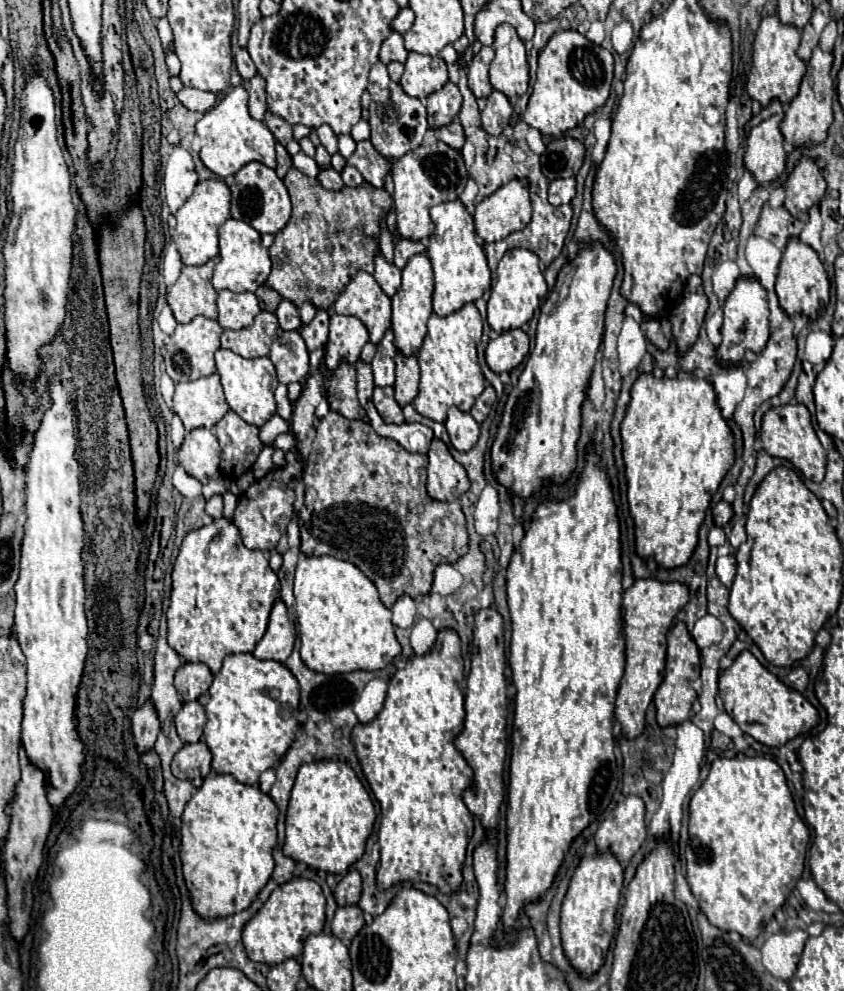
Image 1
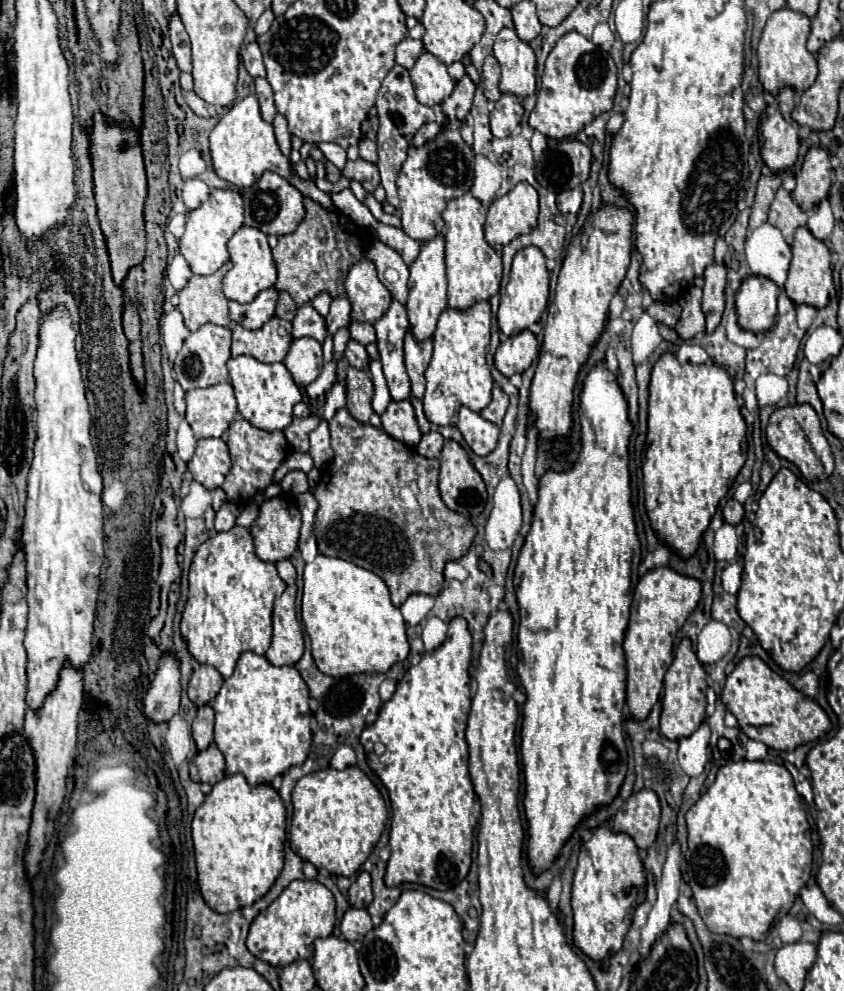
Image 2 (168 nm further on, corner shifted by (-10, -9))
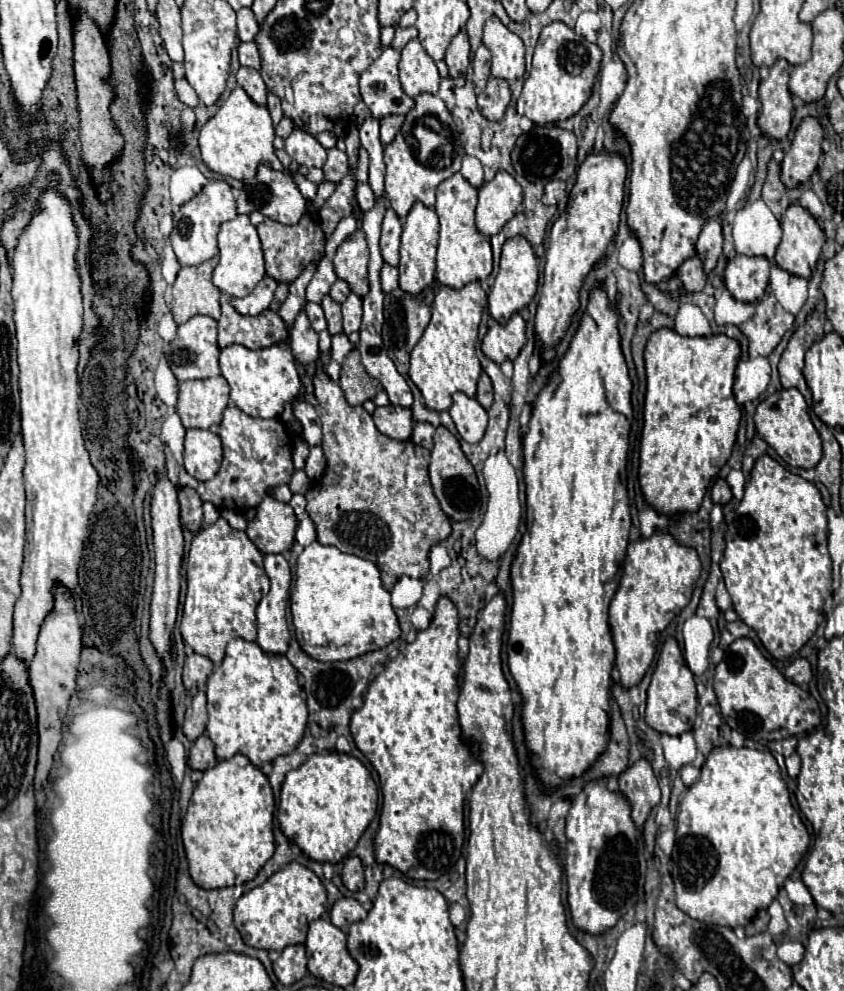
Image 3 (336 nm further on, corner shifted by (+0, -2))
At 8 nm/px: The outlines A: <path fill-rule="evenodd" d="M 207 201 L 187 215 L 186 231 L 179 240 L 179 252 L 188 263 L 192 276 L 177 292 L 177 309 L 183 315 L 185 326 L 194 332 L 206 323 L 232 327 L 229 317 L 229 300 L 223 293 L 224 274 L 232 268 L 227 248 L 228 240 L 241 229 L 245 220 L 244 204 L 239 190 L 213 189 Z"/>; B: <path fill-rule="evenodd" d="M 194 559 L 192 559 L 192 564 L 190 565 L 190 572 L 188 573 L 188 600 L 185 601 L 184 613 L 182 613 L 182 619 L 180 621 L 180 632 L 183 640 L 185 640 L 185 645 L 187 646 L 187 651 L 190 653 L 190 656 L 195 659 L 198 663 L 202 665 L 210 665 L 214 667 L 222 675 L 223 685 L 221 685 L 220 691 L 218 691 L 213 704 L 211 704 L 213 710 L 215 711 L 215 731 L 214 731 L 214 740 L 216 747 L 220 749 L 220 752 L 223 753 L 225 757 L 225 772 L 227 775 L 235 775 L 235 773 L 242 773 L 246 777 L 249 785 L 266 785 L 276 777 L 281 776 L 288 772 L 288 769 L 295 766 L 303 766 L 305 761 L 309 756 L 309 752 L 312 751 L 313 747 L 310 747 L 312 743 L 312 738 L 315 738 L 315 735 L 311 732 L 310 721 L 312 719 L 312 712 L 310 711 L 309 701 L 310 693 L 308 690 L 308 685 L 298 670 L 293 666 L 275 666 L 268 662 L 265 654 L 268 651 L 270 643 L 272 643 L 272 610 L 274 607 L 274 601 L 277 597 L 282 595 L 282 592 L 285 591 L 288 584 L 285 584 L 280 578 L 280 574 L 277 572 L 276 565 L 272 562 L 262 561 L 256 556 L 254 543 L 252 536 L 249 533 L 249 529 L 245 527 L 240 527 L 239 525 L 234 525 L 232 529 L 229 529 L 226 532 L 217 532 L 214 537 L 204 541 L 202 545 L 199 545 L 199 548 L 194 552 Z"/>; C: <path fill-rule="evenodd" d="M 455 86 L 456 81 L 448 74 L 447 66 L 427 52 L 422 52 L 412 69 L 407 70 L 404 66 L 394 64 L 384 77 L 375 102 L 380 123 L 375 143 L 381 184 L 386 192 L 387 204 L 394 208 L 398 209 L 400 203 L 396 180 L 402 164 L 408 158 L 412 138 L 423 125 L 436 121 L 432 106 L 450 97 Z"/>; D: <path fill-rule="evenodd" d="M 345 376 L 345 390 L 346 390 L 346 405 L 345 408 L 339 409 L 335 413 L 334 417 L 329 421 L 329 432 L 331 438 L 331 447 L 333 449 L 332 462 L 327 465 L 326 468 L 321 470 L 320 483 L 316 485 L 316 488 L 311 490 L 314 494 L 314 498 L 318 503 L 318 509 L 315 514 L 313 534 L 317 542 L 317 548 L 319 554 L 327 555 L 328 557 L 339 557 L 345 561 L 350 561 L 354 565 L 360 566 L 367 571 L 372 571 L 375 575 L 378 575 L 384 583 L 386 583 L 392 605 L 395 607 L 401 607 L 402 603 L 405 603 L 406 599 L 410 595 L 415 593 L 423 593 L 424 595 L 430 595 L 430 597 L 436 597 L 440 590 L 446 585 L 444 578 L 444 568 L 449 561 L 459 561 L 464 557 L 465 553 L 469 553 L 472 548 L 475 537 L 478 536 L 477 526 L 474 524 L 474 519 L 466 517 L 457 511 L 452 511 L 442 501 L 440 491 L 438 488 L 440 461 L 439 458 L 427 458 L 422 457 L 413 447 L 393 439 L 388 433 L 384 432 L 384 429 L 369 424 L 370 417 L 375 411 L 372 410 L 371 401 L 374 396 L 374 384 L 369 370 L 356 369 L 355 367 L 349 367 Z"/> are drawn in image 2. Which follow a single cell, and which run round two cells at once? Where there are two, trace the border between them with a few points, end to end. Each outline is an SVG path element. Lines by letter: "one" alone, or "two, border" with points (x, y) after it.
A: two, border (229, 261), (210, 274), (193, 274)
B: two, border (264, 655), (247, 650), (237, 659), (231, 675), (225, 680)
C: two, border (409, 70), (408, 75), (415, 98), (422, 104), (427, 104), (431, 107)
D: two, border (344, 408), (359, 422), (368, 424)

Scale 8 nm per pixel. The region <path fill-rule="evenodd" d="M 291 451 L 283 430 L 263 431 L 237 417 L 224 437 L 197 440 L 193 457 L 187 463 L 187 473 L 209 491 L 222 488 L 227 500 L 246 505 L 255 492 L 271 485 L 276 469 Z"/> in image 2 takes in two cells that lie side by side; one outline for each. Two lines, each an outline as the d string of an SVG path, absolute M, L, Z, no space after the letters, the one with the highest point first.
M237 417L230 424L224 434L224 440L229 449L231 468L221 488L226 492L227 500L241 505L246 505L255 492L271 485L276 469L292 451L284 438L283 430L263 431L241 417Z
M224 437L197 440L193 457L187 463L187 473L211 492L221 488L230 468L231 458Z

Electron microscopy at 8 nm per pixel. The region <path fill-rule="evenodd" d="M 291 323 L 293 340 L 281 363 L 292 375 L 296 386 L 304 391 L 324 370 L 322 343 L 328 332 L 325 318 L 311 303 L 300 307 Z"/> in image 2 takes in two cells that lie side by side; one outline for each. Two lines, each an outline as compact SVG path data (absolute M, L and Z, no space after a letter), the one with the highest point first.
M311 303L300 307L291 323L293 338L310 337L322 344L328 336L325 318L316 312Z
M310 337L293 338L288 354L281 363L292 375L297 387L305 390L306 386L318 379L324 370L322 344Z

